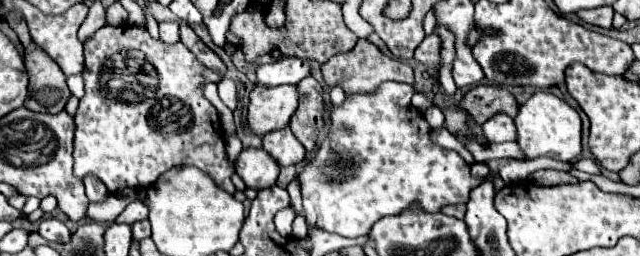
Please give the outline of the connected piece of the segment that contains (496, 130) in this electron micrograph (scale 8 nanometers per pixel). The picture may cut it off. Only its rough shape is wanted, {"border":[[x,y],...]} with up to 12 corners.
{"border":[[507,113],[483,125],[491,143],[517,141],[517,129]]}

